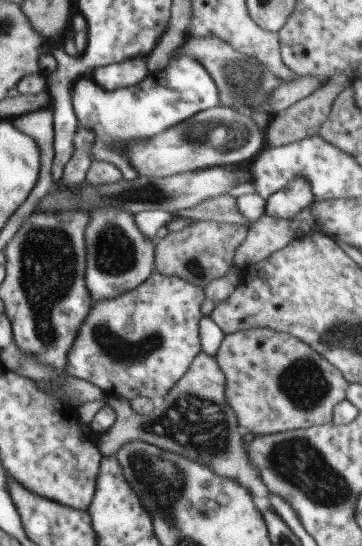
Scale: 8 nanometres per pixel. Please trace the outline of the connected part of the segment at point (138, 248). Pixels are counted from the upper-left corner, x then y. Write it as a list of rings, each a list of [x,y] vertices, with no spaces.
[[[117,208],[88,209],[84,280],[93,305],[96,301],[111,299],[120,293],[137,288],[139,284],[149,279],[154,269],[154,245],[135,226],[133,216],[131,212]]]

